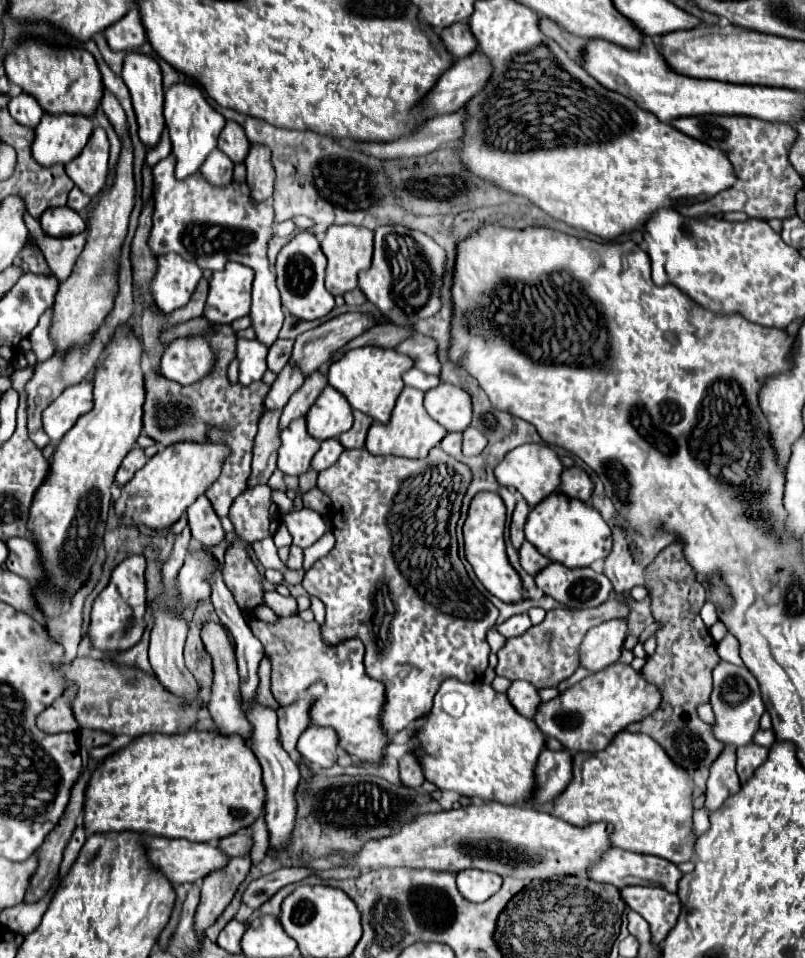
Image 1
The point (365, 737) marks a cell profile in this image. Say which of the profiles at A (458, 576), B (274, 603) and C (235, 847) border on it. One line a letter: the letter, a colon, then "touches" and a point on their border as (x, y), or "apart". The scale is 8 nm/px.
A: touches (364, 671)
B: touches (289, 615)
C: apart

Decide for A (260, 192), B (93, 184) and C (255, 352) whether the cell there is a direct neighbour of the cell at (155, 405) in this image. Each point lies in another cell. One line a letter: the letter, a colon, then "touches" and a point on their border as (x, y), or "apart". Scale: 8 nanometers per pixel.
A: apart
B: apart
C: touches (250, 384)

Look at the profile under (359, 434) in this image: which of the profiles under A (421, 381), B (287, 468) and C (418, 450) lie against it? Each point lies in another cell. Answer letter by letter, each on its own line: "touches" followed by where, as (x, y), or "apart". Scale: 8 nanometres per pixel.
A: apart
B: apart
C: touches (367, 433)

